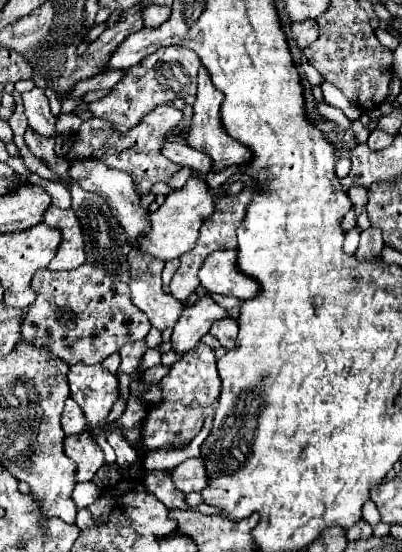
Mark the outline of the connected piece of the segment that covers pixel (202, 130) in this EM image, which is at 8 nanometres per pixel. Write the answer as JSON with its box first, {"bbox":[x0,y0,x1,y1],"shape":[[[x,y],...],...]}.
{"bbox":[186,66,250,172],"shape":[[[200,66],[198,92],[196,92],[196,102],[194,102],[194,118],[192,118],[192,128],[188,130],[186,136],[188,136],[188,146],[202,150],[204,154],[208,154],[214,160],[216,172],[220,172],[232,164],[250,162],[250,150],[246,150],[246,146],[238,144],[238,140],[230,138],[230,134],[226,134],[226,128],[222,126],[222,118],[220,118],[222,102],[224,102],[224,94],[210,82],[208,70],[204,70],[204,66]]]}

